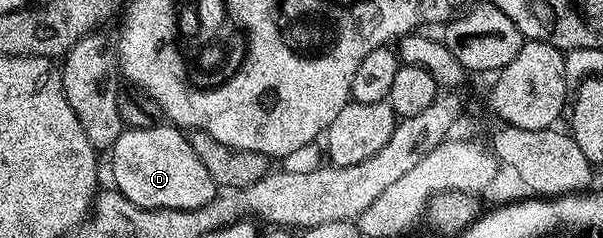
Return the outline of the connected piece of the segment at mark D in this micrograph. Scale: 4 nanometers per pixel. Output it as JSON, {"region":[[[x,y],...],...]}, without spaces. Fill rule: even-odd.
{"region":[[[161,122],[153,128],[125,127],[124,133],[110,149],[112,156],[112,180],[115,191],[121,192],[134,206],[143,208],[165,208],[166,210],[198,210],[218,195],[218,185],[210,178],[206,166],[190,146],[188,136],[179,127]]]}

